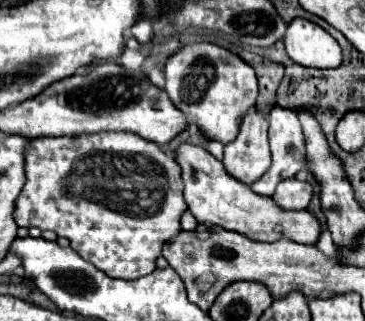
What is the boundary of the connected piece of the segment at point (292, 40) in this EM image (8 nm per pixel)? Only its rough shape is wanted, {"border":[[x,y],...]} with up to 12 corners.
{"border":[[303,18],[289,24],[285,48],[301,66],[337,68],[337,40]]}

